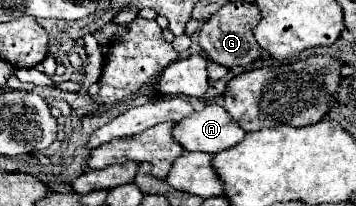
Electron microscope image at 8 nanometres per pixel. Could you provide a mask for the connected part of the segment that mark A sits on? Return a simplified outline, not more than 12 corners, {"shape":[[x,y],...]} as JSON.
{"shape":[[208,103],[176,123],[186,151],[212,155],[238,145],[244,129]]}

